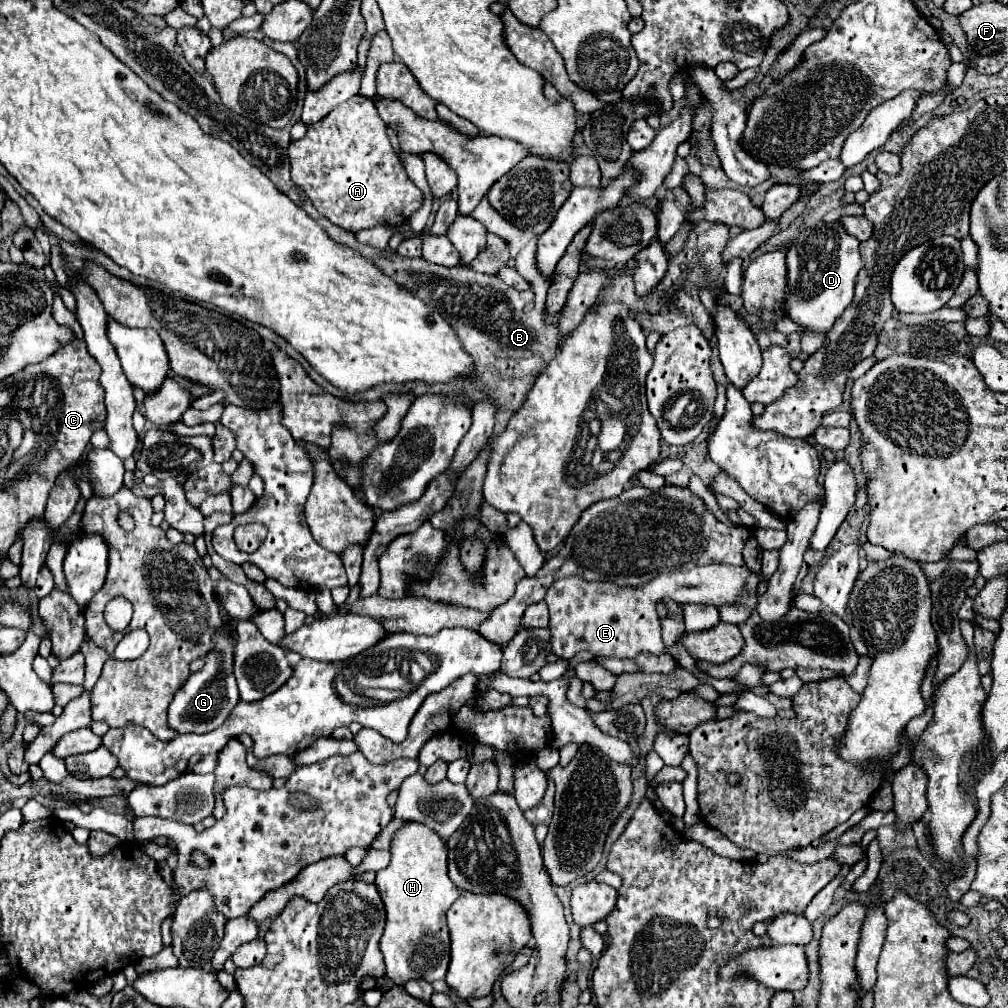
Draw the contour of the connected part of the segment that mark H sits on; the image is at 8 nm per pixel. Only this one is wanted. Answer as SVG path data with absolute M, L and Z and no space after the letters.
M406 823L396 831L390 853L392 861L388 869L376 873L376 887L386 907L386 929L380 939L386 975L400 989L412 979L440 981L446 977L450 961L446 911L460 895L448 877L446 843L420 823Z

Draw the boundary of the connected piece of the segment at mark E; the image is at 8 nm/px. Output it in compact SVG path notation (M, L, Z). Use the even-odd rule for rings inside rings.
M708 565L694 567L686 573L674 575L658 575L650 583L642 587L620 587L612 581L584 581L582 577L562 577L548 587L544 597L550 609L550 635L552 635L552 653L558 659L572 659L582 651L590 651L594 657L616 657L616 659L632 659L640 651L648 651L660 655L664 651L662 643L660 619L657 616L656 604L662 599L684 599L684 603L710 603L716 607L724 605L742 605L756 591L760 583L760 575L750 571L748 567L734 565Z

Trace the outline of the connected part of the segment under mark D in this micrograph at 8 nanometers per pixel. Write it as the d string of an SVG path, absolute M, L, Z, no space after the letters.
M820 221L814 227L804 229L790 245L788 255L788 285L784 297L784 309L792 321L806 327L812 333L830 331L832 323L850 305L854 295L854 279L862 267L860 241L848 235L840 221Z

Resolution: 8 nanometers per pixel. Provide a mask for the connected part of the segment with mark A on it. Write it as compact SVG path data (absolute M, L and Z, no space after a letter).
M362 95L348 99L346 103L334 107L324 119L308 125L302 139L290 141L288 159L292 165L292 181L304 189L318 213L330 219L330 223L358 233L376 225L404 225L410 215L422 205L422 191L408 179L404 167L400 165L384 129L384 121L378 117L374 101Z

